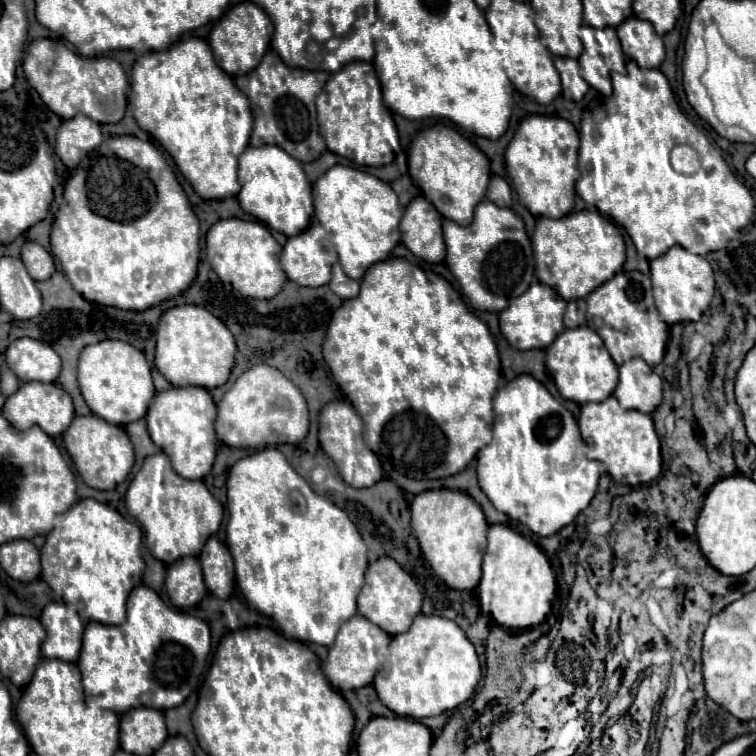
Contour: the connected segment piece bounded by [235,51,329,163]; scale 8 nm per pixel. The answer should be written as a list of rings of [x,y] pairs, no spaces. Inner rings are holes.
[[[267,51],[267,57],[245,77],[235,77],[235,85],[241,93],[251,99],[251,111],[255,117],[251,145],[279,145],[291,157],[307,163],[315,161],[323,151],[323,137],[319,137],[317,117],[315,117],[315,97],[319,89],[327,83],[329,75],[323,71],[291,69],[283,65],[275,51]]]

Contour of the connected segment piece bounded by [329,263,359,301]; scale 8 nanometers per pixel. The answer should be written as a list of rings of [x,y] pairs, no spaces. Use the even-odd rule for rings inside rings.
[[[335,263],[335,265],[333,265],[333,277],[331,277],[329,289],[345,301],[345,299],[351,299],[351,297],[355,297],[355,295],[359,293],[359,281],[349,279],[349,277],[343,273],[341,265]]]

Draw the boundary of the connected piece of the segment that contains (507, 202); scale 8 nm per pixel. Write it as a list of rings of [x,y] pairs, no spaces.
[[[491,177],[491,185],[487,189],[487,199],[499,207],[511,207],[511,187],[503,177]]]

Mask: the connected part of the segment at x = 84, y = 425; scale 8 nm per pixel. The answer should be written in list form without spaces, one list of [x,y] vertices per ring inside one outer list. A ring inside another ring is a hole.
[[[87,415],[87,417],[75,417],[73,423],[69,425],[69,429],[63,433],[63,443],[65,449],[77,469],[77,473],[81,475],[81,479],[93,487],[93,489],[115,489],[119,483],[123,483],[135,463],[133,457],[133,445],[125,433],[123,427],[119,425],[111,425],[95,415]]]

